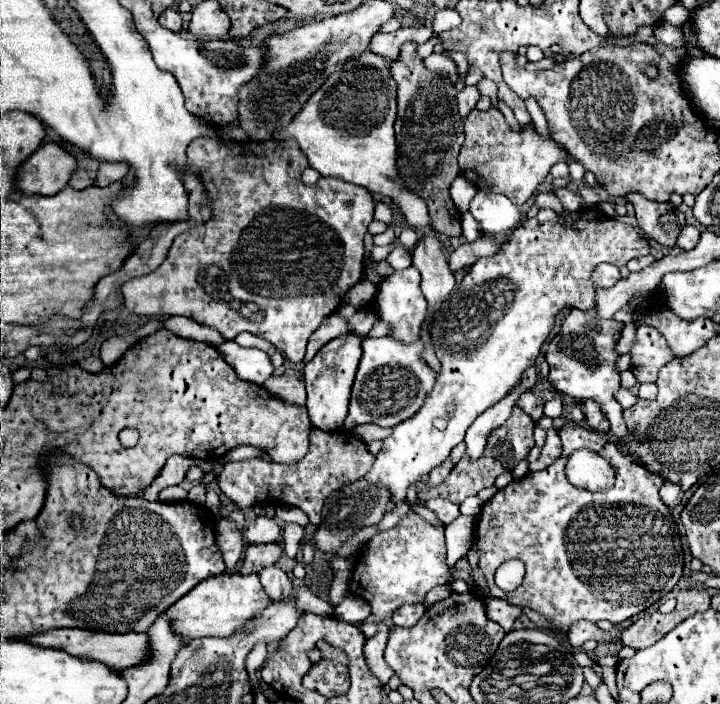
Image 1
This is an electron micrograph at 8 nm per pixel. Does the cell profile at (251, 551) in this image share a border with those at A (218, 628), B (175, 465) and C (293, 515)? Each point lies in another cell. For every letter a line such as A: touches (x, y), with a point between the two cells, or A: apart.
A: touches (246, 573)
B: apart
C: apart

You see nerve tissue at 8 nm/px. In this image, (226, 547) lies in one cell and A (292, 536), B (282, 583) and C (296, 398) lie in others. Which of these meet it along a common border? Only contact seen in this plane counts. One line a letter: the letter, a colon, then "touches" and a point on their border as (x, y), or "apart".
A: apart
B: apart
C: apart

